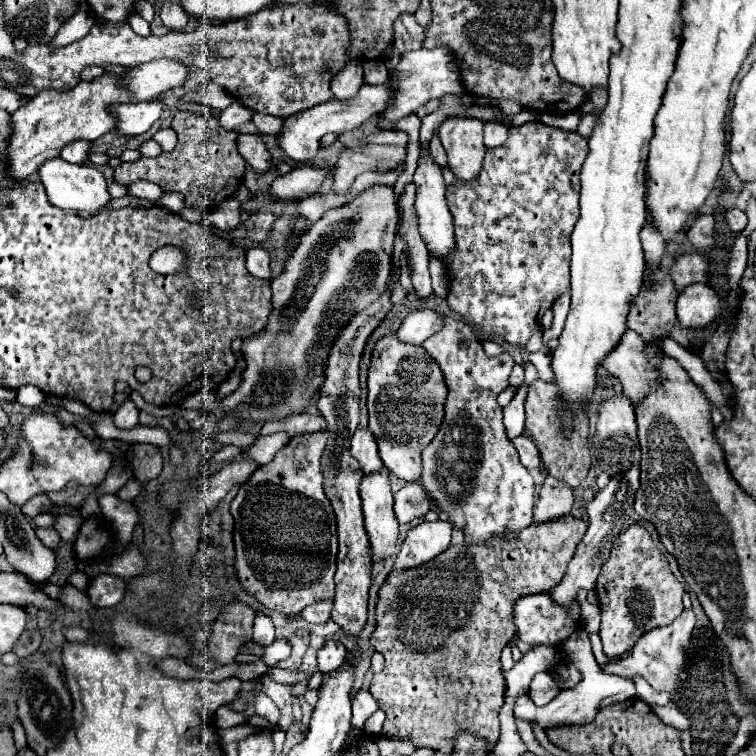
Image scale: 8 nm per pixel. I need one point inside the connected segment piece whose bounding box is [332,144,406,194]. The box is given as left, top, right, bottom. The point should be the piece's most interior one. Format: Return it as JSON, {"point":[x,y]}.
{"point":[351,161]}

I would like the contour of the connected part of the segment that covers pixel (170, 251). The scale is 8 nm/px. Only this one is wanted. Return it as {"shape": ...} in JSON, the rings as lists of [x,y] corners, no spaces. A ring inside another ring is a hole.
{"shape":[[[158,248],[150,258],[150,268],[158,274],[178,274],[186,264],[188,256],[182,248]]]}

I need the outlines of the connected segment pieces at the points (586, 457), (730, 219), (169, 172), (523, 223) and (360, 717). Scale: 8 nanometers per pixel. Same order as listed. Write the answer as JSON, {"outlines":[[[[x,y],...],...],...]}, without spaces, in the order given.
{"outlines":[[[[536,380],[530,384],[530,392],[526,398],[526,434],[536,442],[540,450],[540,458],[548,474],[556,480],[568,484],[572,489],[578,487],[587,476],[591,466],[591,455],[588,452],[588,416],[578,410],[578,416],[574,416],[574,426],[570,434],[564,434],[558,428],[558,416],[556,416],[556,396],[558,388],[550,382]]],[[[728,210],[726,212],[726,222],[728,222],[728,226],[730,226],[730,230],[744,230],[746,228],[746,224],[748,224],[748,216],[746,216],[746,212],[742,212],[742,210]]],[[[178,110],[172,118],[172,130],[178,134],[178,144],[172,152],[162,152],[156,158],[122,162],[114,170],[114,180],[120,184],[132,184],[138,180],[154,182],[164,192],[182,192],[186,198],[186,206],[196,206],[202,210],[230,198],[242,184],[246,170],[246,164],[236,148],[238,132],[224,130],[216,118],[184,110]]],[[[526,122],[512,126],[504,146],[488,148],[478,178],[462,182],[454,180],[446,188],[450,212],[454,216],[454,250],[448,256],[446,270],[450,274],[448,306],[474,322],[480,338],[502,336],[510,344],[524,346],[546,310],[570,288],[570,234],[580,216],[580,168],[588,156],[588,140],[576,132],[546,126],[542,122]]],[[[362,688],[354,700],[352,700],[352,726],[354,728],[362,728],[366,718],[378,710],[378,702],[370,696],[370,692],[366,688]]]]}

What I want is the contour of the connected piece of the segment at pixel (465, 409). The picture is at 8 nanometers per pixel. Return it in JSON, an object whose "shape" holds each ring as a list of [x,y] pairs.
{"shape":[[[442,316],[442,328],[434,336],[430,336],[430,340],[424,340],[422,348],[438,362],[444,374],[444,384],[448,388],[442,426],[438,428],[434,440],[422,452],[422,488],[436,502],[436,506],[448,514],[450,524],[456,530],[464,532],[470,544],[484,544],[492,536],[520,532],[522,528],[532,524],[534,480],[518,460],[518,452],[510,442],[502,422],[502,408],[496,400],[498,394],[508,386],[514,358],[510,354],[502,354],[496,358],[486,356],[482,344],[474,336],[472,326],[462,320],[454,320],[452,316]]]}

